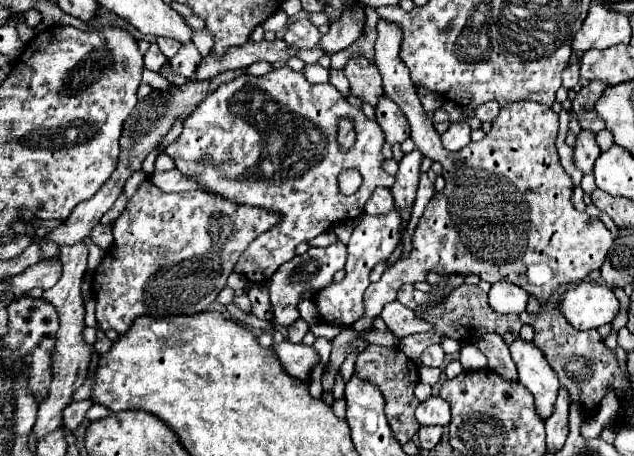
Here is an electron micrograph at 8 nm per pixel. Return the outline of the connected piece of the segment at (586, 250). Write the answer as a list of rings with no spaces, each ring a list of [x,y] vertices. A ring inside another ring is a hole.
[[[379,19],[379,21],[377,21],[377,41],[375,41],[375,65],[377,65],[381,77],[383,77],[385,95],[387,95],[391,101],[395,101],[395,103],[401,107],[401,111],[405,113],[405,117],[407,117],[407,121],[409,121],[409,125],[411,125],[411,139],[415,141],[417,149],[419,149],[425,157],[429,157],[429,159],[433,159],[433,161],[439,161],[439,163],[443,165],[443,177],[445,177],[447,185],[445,185],[445,189],[443,189],[441,193],[437,193],[437,195],[429,201],[429,205],[425,207],[425,213],[423,213],[423,217],[419,219],[419,225],[417,225],[415,235],[413,235],[413,251],[411,251],[411,255],[409,255],[407,259],[399,259],[395,265],[391,265],[391,267],[383,273],[383,277],[381,277],[377,283],[371,283],[371,285],[367,287],[367,291],[365,291],[365,295],[363,295],[363,303],[365,303],[365,315],[363,315],[363,317],[379,317],[383,305],[389,303],[389,301],[393,301],[393,299],[397,299],[397,291],[399,291],[399,287],[401,287],[403,283],[425,281],[425,273],[427,273],[427,271],[435,271],[435,273],[475,273],[475,275],[479,275],[479,277],[481,277],[483,281],[487,281],[487,283],[509,281],[509,283],[519,285],[519,287],[525,289],[529,295],[533,295],[541,305],[545,305],[545,303],[553,297],[553,293],[555,293],[559,287],[567,287],[567,285],[571,285],[571,283],[577,285],[577,283],[581,283],[591,271],[601,269],[601,265],[603,265],[603,261],[605,261],[605,257],[607,257],[607,251],[609,251],[611,245],[613,245],[613,235],[611,235],[611,231],[605,227],[605,223],[603,223],[601,219],[595,219],[595,217],[591,217],[591,215],[587,215],[587,213],[579,213],[579,211],[573,207],[573,203],[571,203],[573,183],[571,183],[571,177],[569,177],[569,175],[565,173],[565,169],[561,167],[559,155],[557,155],[557,149],[555,149],[555,137],[557,137],[557,131],[559,131],[559,115],[557,115],[551,107],[541,105],[541,103],[533,103],[533,101],[527,101],[527,103],[525,103],[525,101],[519,101],[519,103],[513,103],[513,105],[505,105],[505,107],[501,107],[497,119],[493,121],[491,131],[489,131],[479,143],[469,143],[469,145],[463,147],[461,151],[447,151],[447,149],[441,145],[441,135],[435,131],[433,121],[427,117],[423,105],[421,105],[421,101],[419,101],[419,97],[417,97],[417,89],[415,89],[415,85],[413,85],[411,77],[409,77],[407,65],[405,65],[405,63],[401,61],[401,57],[399,57],[401,41],[403,41],[403,29],[401,29],[399,25],[395,25],[393,21]]]

